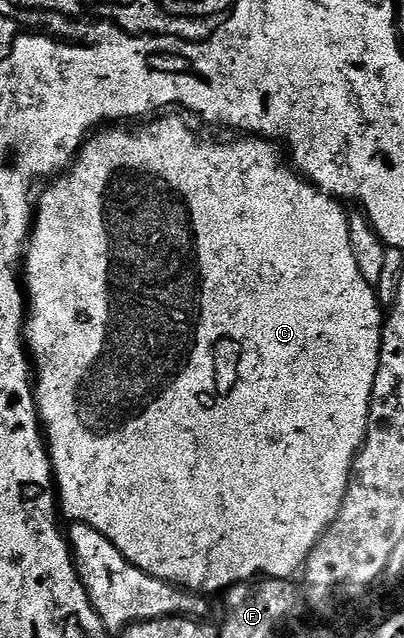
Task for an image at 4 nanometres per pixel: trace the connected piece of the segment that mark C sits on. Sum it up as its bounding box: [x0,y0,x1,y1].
[22,113,382,592]

